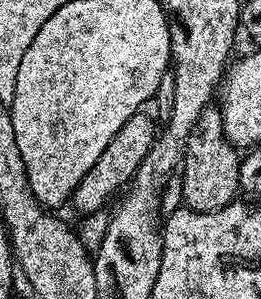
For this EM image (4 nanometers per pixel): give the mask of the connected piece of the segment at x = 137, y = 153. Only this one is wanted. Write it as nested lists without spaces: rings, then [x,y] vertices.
[[[146,111],[134,113],[132,119],[128,119],[128,123],[124,123],[124,127],[120,127],[120,131],[116,131],[116,135],[112,135],[112,143],[108,143],[108,147],[104,147],[104,155],[100,155],[100,159],[96,159],[92,171],[88,171],[88,175],[84,175],[84,179],[80,179],[73,195],[70,196],[69,204],[74,205],[76,212],[82,213],[81,215],[101,212],[107,208],[106,204],[109,206],[129,186],[140,163],[144,163],[144,155],[148,155],[148,151],[152,149],[156,128],[154,129],[155,118],[151,117],[146,114]]]

